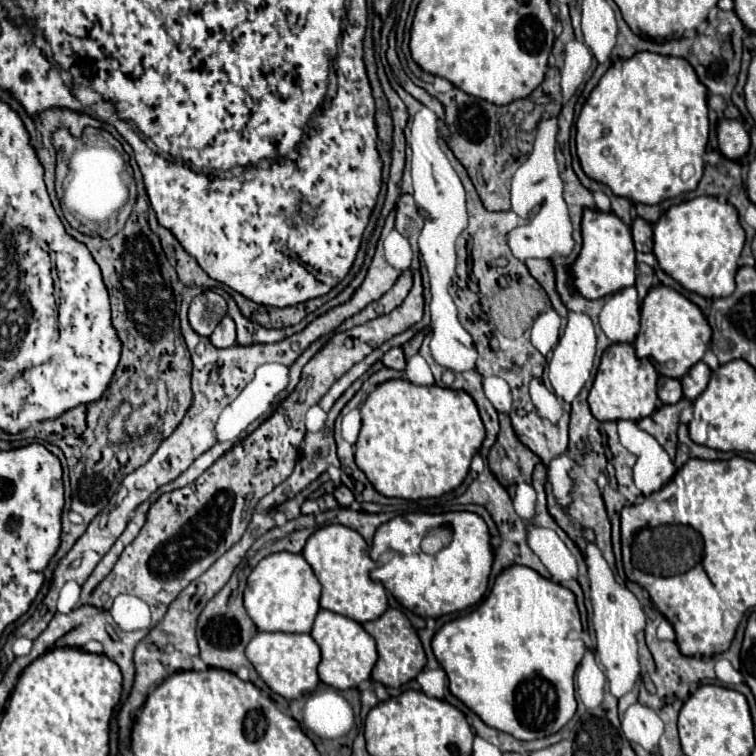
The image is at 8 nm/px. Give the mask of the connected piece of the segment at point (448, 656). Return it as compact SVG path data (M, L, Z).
M513 565L505 569L499 577L496 578L489 593L489 597L481 602L477 609L472 610L469 615L465 617L456 617L445 623L433 637L431 641L431 647L433 647L433 653L439 661L439 665L447 671L447 677L449 677L449 691L461 699L473 713L477 713L489 727L495 727L499 731L505 731L509 735L513 735L515 739L521 739L521 741L531 741L531 739L541 739L541 737L547 737L547 735L553 735L557 733L573 715L575 715L575 709L577 709L577 701L575 701L575 687L573 687L573 675L575 675L575 669L579 665L579 661L583 659L585 655L585 643L581 639L583 635L583 627L581 627L581 617L579 617L579 609L577 609L577 601L575 601L575 595L573 591L569 591L567 587L551 581L551 579L545 579L541 577L537 571L529 569L529 567L523 567L523 565Z

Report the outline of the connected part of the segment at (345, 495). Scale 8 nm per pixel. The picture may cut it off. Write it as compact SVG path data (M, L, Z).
M339 485L333 495L335 495L335 499L337 499L337 503L339 503L341 507L351 507L353 501L355 501L355 499L353 499L353 493L351 493L345 485Z

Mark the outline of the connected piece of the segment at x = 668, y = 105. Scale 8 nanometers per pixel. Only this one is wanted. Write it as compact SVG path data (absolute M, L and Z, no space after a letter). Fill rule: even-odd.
M641 51L623 61L619 73L605 73L601 77L599 85L585 101L575 127L577 155L589 179L605 183L617 197L629 197L633 203L657 205L665 199L693 191L701 179L703 153L709 135L707 89L699 83L699 79L695 79L695 71L691 71L691 65L685 59ZM605 127L609 127L611 133L603 137ZM685 165L693 165L695 175L683 183L681 169Z

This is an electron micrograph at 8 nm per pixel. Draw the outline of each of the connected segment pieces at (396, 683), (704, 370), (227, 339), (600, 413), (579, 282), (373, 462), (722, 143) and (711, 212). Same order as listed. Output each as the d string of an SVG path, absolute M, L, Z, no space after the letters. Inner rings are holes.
M387 609L379 619L363 623L363 629L375 639L377 653L379 653L379 659L371 673L373 681L377 681L385 687L401 687L407 681L415 679L419 675L419 671L425 667L427 659L425 659L423 645L417 637L417 631L413 629L409 619L399 609Z
M699 361L695 367L691 367L691 371L681 379L683 397L689 401L695 401L705 391L705 387L709 383L709 375L711 375L711 369L703 361Z
M225 315L221 319L221 323L215 327L215 331L211 333L211 343L219 349L225 349L225 347L231 347L235 345L235 323L229 315Z
M629 343L609 345L601 357L601 365L597 369L593 387L587 397L593 417L599 421L619 421L619 419L637 421L649 417L657 407L657 379L659 373L655 371L653 363L649 359L639 359L635 355L633 345Z
M583 209L581 237L583 237L583 247L577 259L573 261L569 275L573 279L575 289L585 299L601 299L635 283L637 263L635 263L633 237L629 227L615 213Z
M405 379L381 383L361 405L363 427L355 443L355 463L385 497L399 499L431 499L459 487L469 473L473 455L485 439L475 401L465 391L451 391L443 387L419 387Z
M723 119L717 127L719 151L731 159L741 159L750 148L750 136L743 123L738 120Z
M705 195L673 205L659 219L659 223L653 225L653 235L653 253L659 261L659 267L681 287L707 299L727 297L731 291L735 291L735 273L739 269L745 231L739 225L733 205Z

